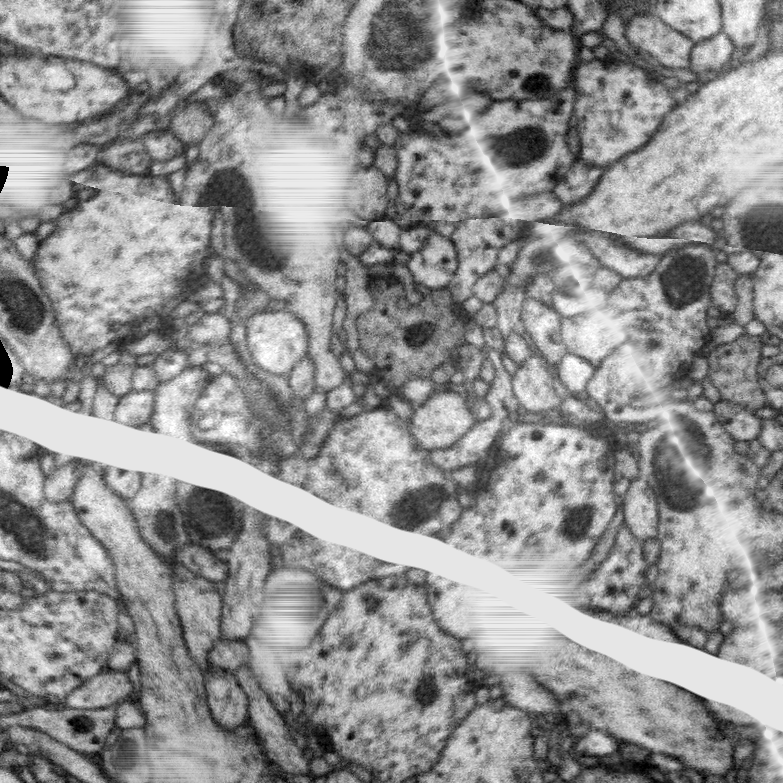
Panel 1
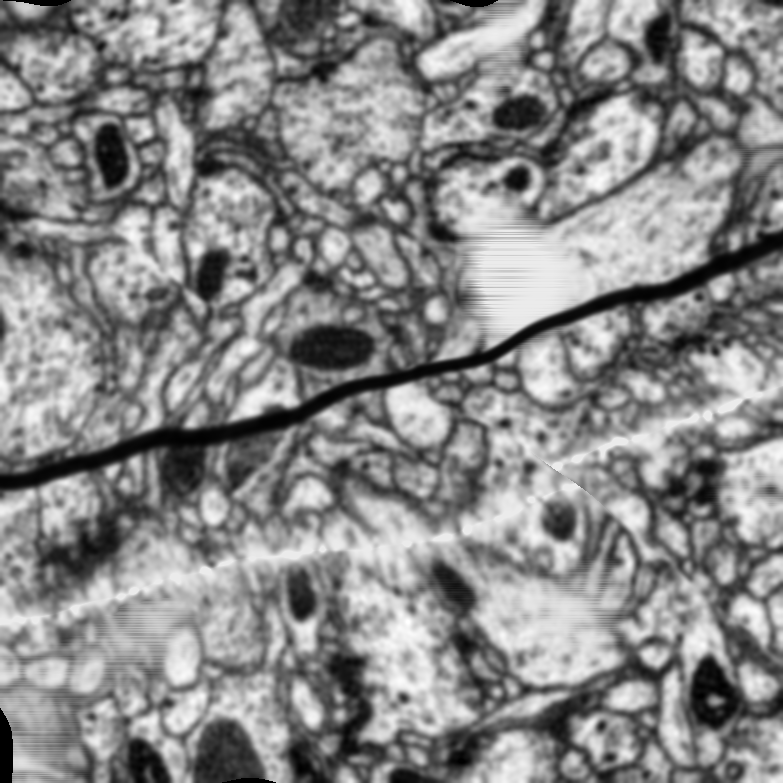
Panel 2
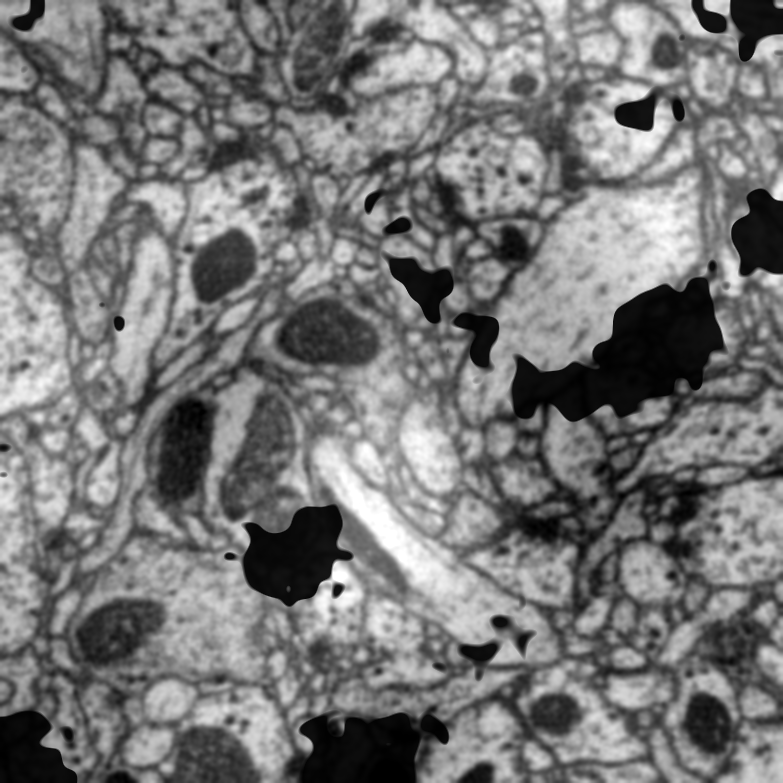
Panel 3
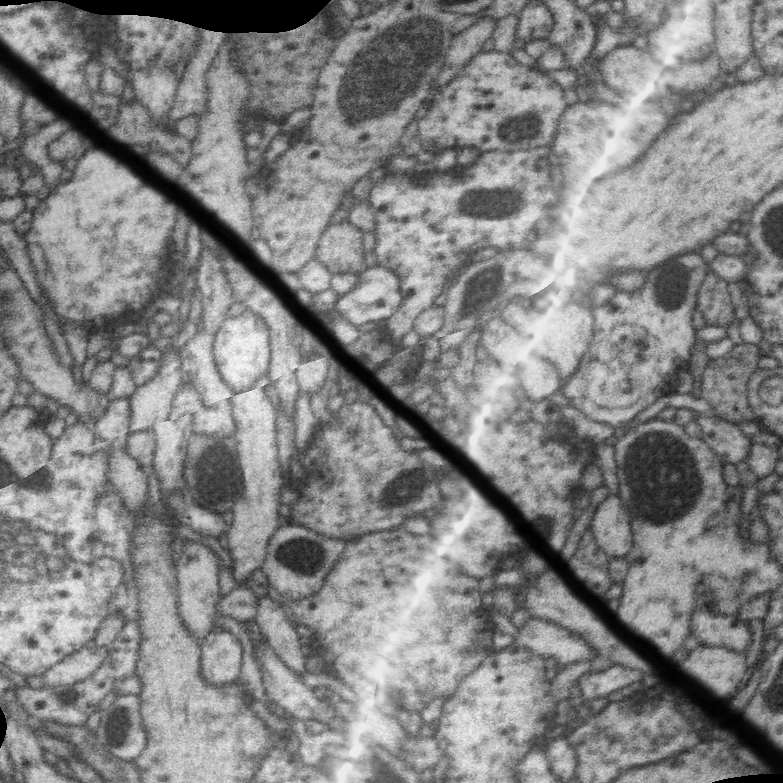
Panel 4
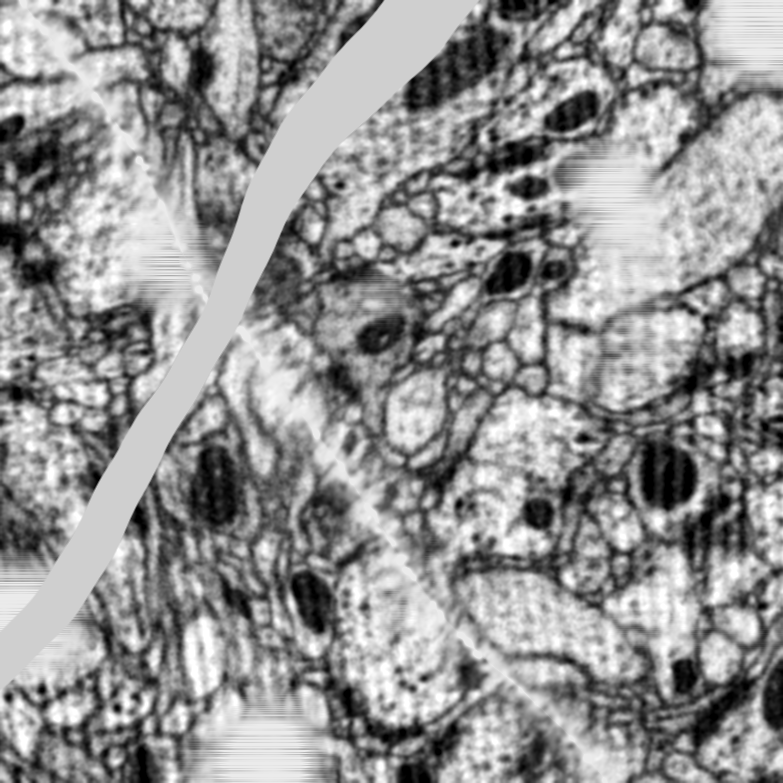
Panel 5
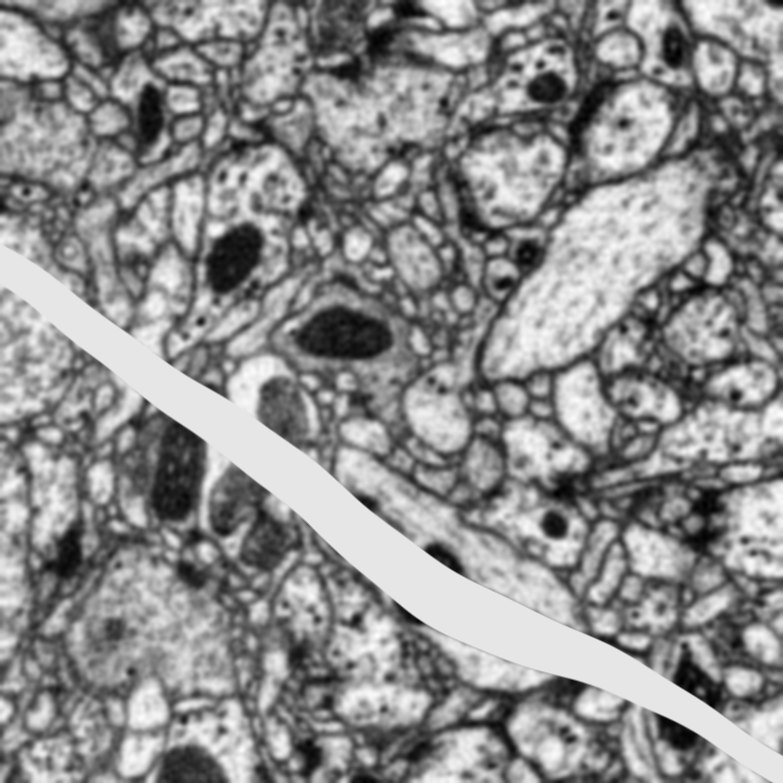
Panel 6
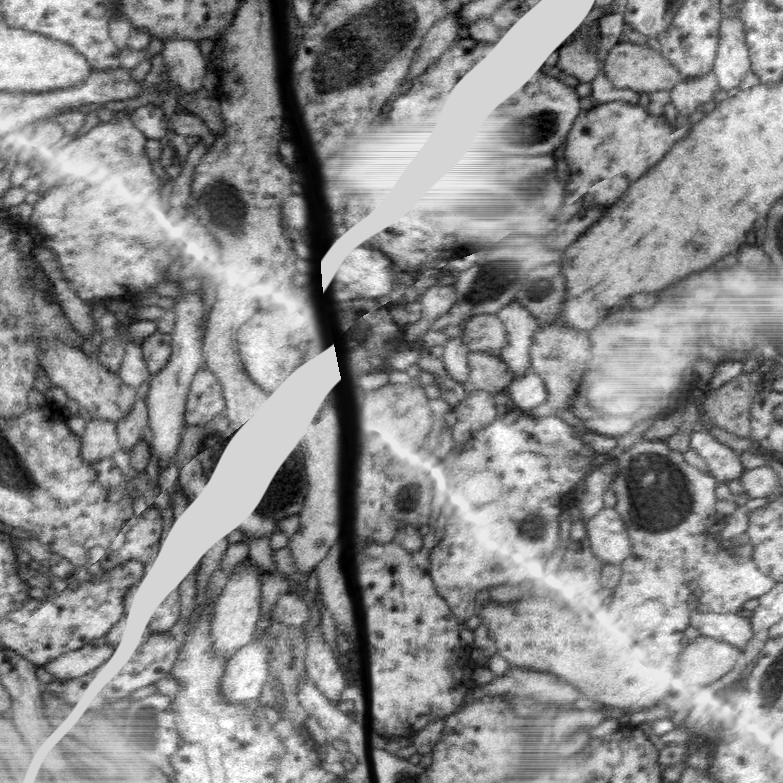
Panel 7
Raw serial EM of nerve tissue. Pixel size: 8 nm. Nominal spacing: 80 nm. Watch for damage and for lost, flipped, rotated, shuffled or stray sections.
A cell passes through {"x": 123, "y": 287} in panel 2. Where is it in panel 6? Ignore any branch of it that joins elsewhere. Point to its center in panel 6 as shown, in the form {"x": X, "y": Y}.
{"x": 143, "y": 235}

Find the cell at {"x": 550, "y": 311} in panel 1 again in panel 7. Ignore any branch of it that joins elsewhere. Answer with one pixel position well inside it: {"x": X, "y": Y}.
{"x": 484, "y": 336}

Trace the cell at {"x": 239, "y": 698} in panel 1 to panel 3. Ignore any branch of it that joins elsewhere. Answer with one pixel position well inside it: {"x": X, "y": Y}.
{"x": 145, "y": 749}

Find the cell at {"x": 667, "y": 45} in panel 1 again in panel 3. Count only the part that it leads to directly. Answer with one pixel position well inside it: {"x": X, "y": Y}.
{"x": 600, "y": 49}

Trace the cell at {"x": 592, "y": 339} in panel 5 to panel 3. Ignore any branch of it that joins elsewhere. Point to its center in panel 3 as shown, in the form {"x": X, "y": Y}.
{"x": 574, "y": 454}

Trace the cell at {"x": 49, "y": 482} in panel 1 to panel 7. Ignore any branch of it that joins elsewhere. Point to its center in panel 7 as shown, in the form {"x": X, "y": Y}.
{"x": 100, "y": 439}

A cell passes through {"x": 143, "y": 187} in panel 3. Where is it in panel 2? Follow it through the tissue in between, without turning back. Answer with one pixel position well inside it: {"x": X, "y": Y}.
{"x": 167, "y": 225}

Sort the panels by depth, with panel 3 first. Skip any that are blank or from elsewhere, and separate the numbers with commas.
3, 6, 2, 5, 7, 4, 1

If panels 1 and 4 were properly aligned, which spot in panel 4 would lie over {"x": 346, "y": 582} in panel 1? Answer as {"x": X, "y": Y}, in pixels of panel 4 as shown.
{"x": 346, "y": 537}

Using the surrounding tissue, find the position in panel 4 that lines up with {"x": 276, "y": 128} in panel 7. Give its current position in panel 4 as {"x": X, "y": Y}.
{"x": 242, "y": 171}

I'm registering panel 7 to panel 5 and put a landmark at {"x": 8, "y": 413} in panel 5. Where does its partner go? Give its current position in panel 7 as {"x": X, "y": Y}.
{"x": 44, "y": 444}

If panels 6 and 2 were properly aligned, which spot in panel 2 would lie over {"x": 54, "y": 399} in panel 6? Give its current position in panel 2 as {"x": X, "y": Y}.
{"x": 77, "y": 430}

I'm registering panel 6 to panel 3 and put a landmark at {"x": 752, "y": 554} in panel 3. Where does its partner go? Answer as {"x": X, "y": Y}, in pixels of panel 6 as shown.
{"x": 764, "y": 552}

